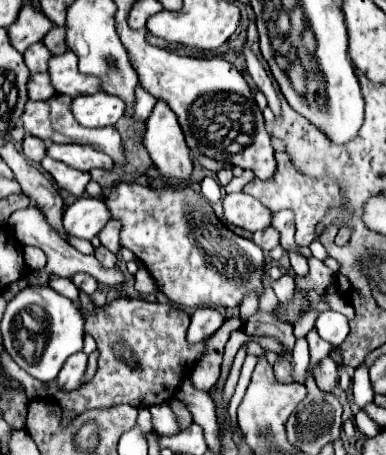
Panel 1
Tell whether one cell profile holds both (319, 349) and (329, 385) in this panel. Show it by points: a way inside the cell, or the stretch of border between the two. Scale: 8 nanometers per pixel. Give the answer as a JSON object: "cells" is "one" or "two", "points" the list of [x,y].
{"cells":"two","points":[[314,380],[315,369],[319,367],[320,362],[322,362],[322,360],[328,359],[330,357]]}

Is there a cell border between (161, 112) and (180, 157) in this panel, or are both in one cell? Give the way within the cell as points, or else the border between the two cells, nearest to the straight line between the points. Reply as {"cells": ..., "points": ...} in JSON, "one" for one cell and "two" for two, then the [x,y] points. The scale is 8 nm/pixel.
{"cells":"one","points":[[155,123]]}

